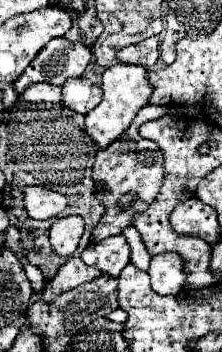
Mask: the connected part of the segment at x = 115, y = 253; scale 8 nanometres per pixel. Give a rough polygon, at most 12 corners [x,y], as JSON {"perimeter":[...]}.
{"perimeter":[[122,234],[90,244],[82,262],[118,278],[130,262]]}

